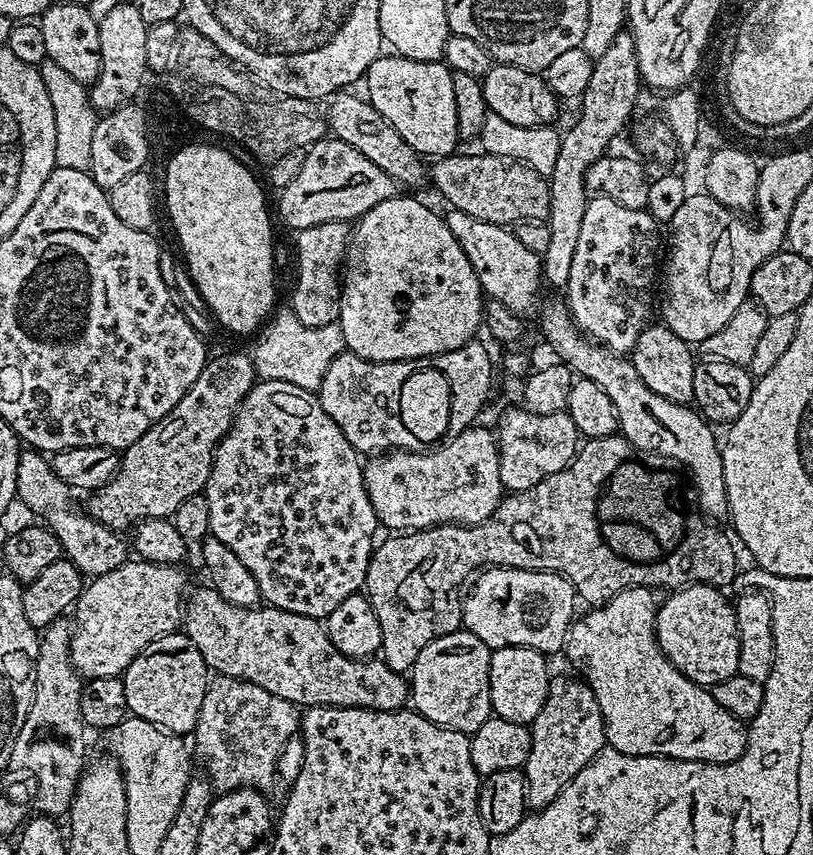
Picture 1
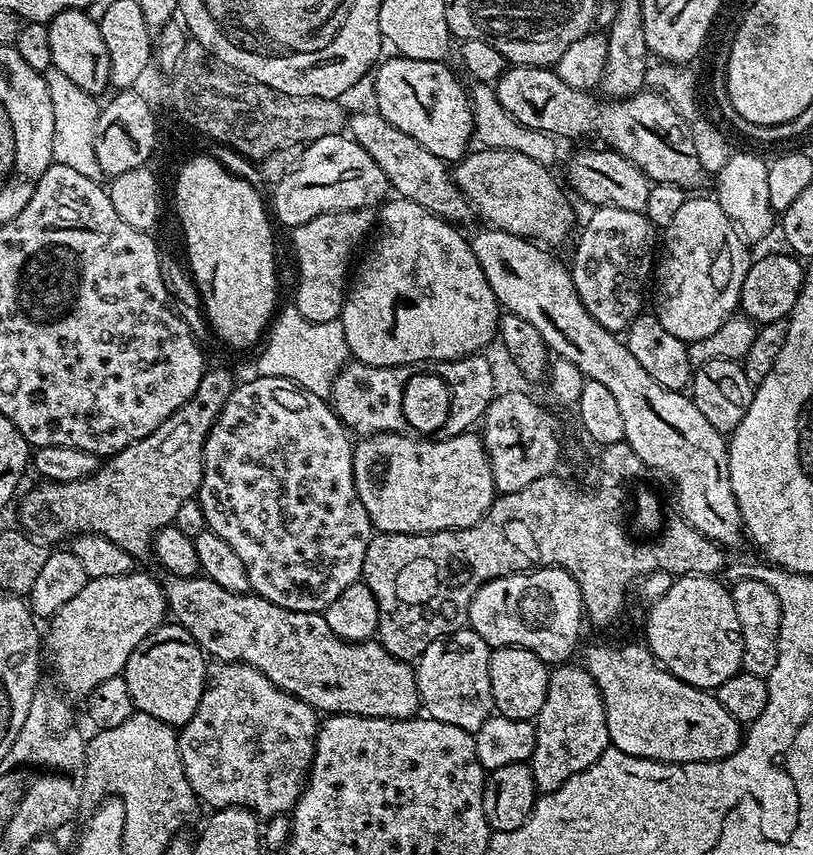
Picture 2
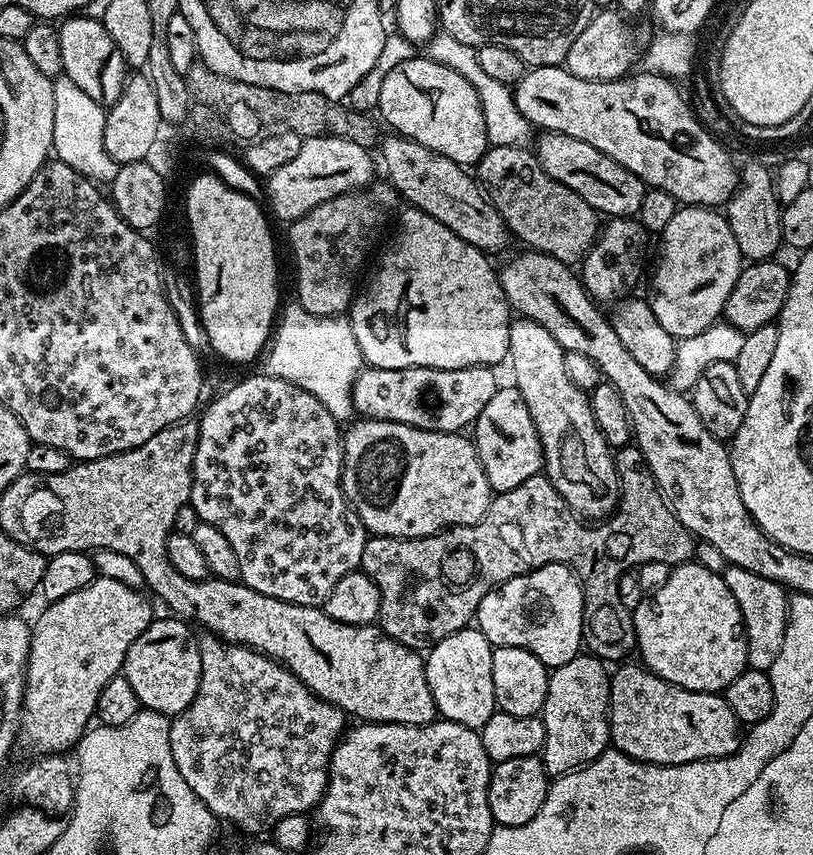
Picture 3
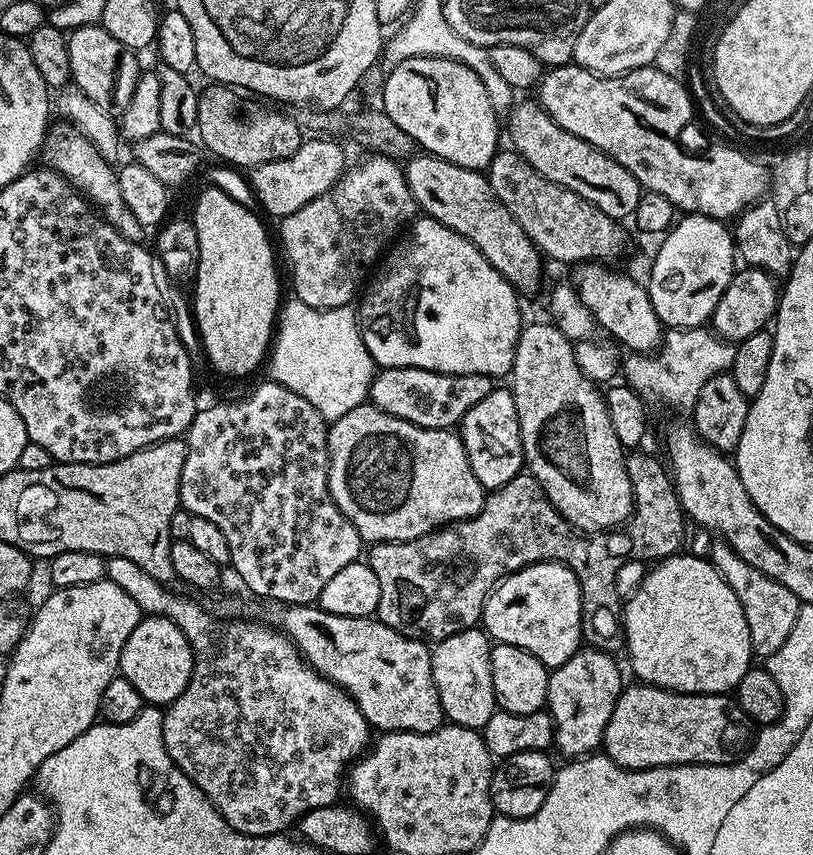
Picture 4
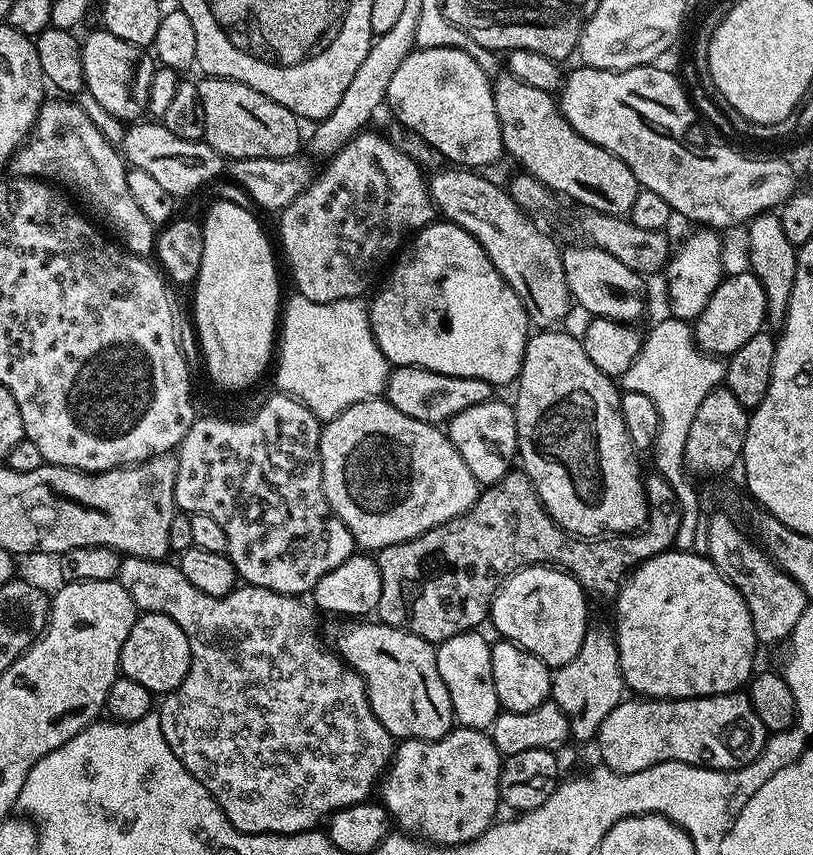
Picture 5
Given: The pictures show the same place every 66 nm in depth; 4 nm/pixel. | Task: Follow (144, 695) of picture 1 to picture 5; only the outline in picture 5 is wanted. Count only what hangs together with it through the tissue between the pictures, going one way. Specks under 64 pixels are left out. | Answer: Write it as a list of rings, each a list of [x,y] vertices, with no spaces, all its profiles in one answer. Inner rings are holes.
[[[145,612],[137,615],[130,634],[126,634],[126,642],[120,655],[120,672],[134,682],[139,682],[141,686],[146,686],[146,690],[154,694],[167,694],[186,678],[191,661],[190,646],[178,622],[174,622],[166,614]]]

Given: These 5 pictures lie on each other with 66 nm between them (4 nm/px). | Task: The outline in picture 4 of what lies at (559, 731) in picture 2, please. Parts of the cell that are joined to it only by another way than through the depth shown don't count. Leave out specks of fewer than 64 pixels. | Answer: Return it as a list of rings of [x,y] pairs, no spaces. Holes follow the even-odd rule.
[[[581,646],[566,663],[549,671],[546,710],[552,715],[552,724],[556,728],[555,751],[568,756],[564,758],[583,758],[595,753],[603,745],[604,731],[610,722],[610,714],[614,714],[614,706],[622,691],[620,668],[616,665],[616,659],[613,653],[603,652],[595,646]]]

